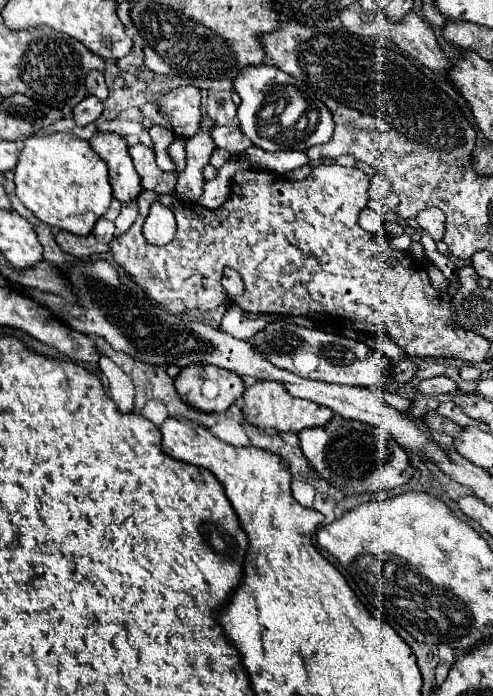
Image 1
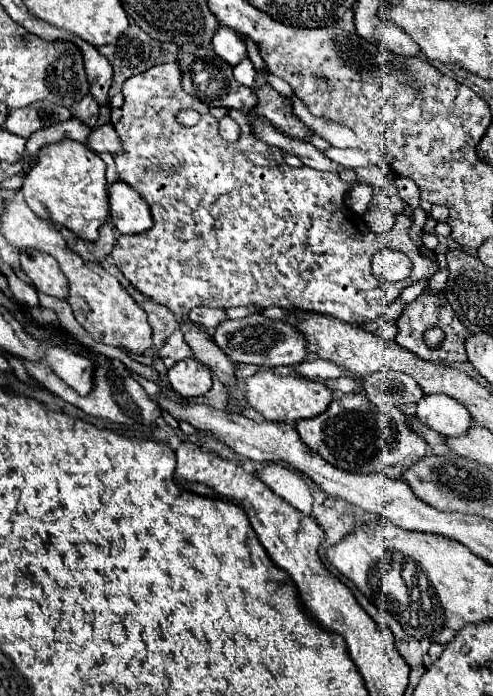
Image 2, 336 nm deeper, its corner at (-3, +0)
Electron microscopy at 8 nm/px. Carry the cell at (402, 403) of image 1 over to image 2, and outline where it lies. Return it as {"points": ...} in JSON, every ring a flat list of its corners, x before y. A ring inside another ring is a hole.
{"points":[[425,395,417,403,417,417,445,437,461,437,473,427,473,417,465,405,453,401,449,395]]}

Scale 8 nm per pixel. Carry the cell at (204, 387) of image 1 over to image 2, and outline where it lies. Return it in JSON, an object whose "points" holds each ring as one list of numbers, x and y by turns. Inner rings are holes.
{"points":[[199,359,177,361,169,369,167,379,171,387,185,399,205,395,211,389,211,369]]}

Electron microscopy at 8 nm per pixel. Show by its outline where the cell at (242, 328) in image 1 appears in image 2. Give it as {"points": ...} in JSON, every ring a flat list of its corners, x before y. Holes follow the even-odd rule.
{"points":[[197,307,197,309,193,309,193,311,189,313,189,319,191,319,193,323,197,323,197,325,209,329,209,331,215,329,217,323,223,323,225,317,227,317,227,315,225,315,223,309,209,309,209,307]]}

